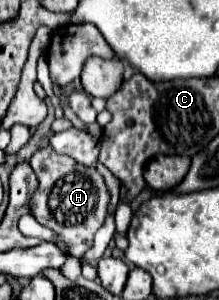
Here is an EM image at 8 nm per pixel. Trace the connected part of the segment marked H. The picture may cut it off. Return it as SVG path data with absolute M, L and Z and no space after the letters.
M50 147L38 149L32 155L30 165L38 177L38 187L30 195L30 207L34 219L40 225L50 227L62 239L58 245L62 253L80 259L84 251L90 249L94 233L104 223L106 209L110 203L110 195L102 175L94 167L84 167L72 157L58 155Z

